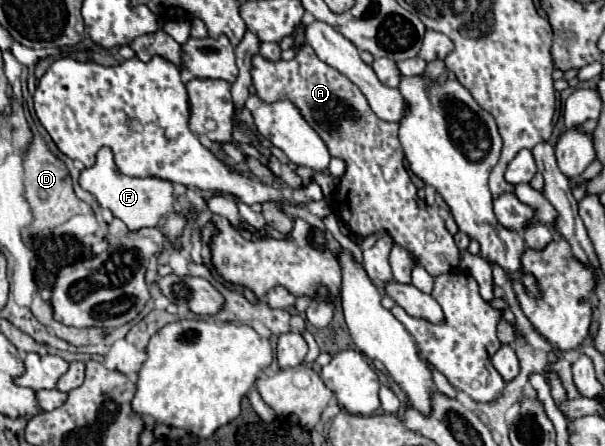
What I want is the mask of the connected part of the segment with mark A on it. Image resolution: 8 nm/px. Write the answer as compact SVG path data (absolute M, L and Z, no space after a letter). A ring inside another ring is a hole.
M302 45L300 53L292 61L282 61L282 59L268 61L260 53L254 55L252 83L256 87L256 95L262 101L268 101L268 103L282 101L282 99L292 101L300 109L300 115L308 121L308 125L312 125L312 129L316 129L320 139L326 143L330 157L338 157L346 163L346 171L340 177L340 185L336 189L336 199L332 201L332 209L338 215L338 219L344 221L346 227L350 227L350 231L354 235L370 237L378 231L386 231L394 239L394 243L398 247L406 249L410 253L410 257L414 259L414 263L424 267L432 277L450 273L458 267L460 253L458 253L458 247L456 247L452 235L444 227L444 219L440 217L438 205L430 207L424 201L420 201L416 195L416 185L410 181L410 175L404 169L404 149L398 139L400 125L386 123L380 117L376 117L376 113L370 109L362 91L348 77L344 77L340 71L336 71L330 65L326 65L324 61L320 61L310 45Z

